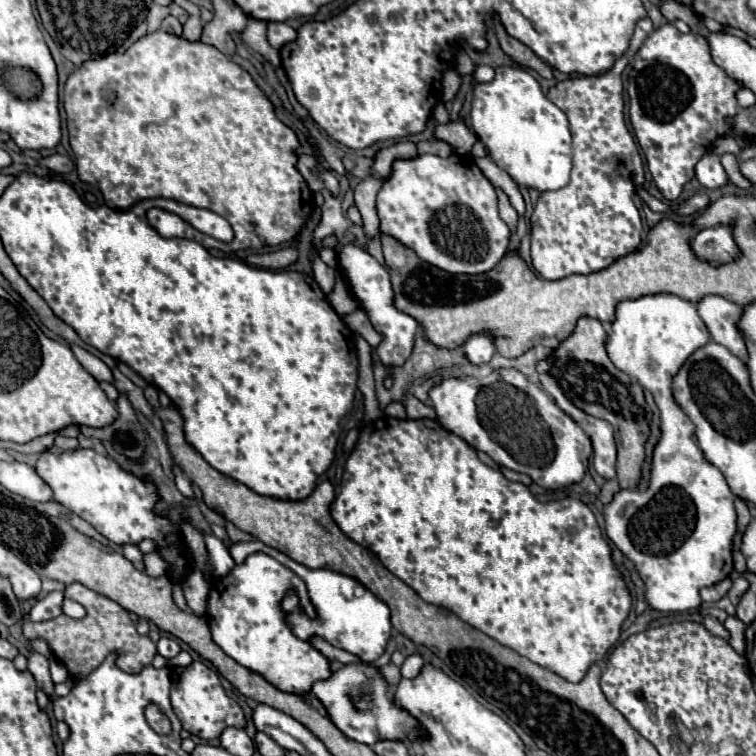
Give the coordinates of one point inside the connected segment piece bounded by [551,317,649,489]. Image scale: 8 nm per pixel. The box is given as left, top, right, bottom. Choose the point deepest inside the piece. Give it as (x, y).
(589, 379)

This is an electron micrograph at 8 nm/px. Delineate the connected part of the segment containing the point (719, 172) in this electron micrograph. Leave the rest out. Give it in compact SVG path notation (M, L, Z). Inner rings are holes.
M707 153L697 161L695 179L707 189L717 189L727 183L727 173L715 153Z

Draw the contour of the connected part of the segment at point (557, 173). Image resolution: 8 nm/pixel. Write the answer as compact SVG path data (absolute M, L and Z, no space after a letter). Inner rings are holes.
M497 67L495 79L473 87L471 129L485 145L489 157L525 187L539 191L561 189L571 173L571 133L565 113L543 93L539 81L519 67Z

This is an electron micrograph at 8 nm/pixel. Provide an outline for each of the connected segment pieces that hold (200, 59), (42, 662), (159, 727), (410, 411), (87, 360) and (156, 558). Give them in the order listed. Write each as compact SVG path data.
M155 31L149 35L143 35L137 43L133 43L125 53L113 53L103 59L93 59L77 67L67 83L65 83L65 111L67 111L67 129L69 129L69 141L75 157L75 167L79 173L79 179L83 183L89 183L97 187L103 193L105 203L111 207L119 207L119 211L127 211L127 207L133 207L137 201L151 199L151 197L163 197L163 199L173 199L185 205L193 207L203 207L209 209L229 221L229 225L235 231L235 239L229 243L233 251L239 249L261 249L263 245L281 245L285 241L295 241L301 225L309 217L311 209L315 207L313 193L309 191L305 179L297 171L297 155L295 149L299 147L297 135L283 125L273 111L271 101L261 93L261 89L255 85L251 75L243 71L237 63L231 61L231 57L223 55L219 49L213 45L205 45L201 41L187 41L177 35L165 33L165 31Z
M29 653L27 655L27 669L31 671L31 675L35 677L35 683L41 691L47 693L47 697L55 697L53 695L53 681L49 675L49 661L47 657L39 655L39 653Z
M149 705L145 709L145 719L155 733L159 733L159 735L169 735L171 733L171 723L157 705Z
M405 395L405 411L408 419L434 419L436 417L435 410L421 401L417 401L413 395Z
M69 345L69 347L71 347L71 351L73 351L73 355L77 357L77 361L79 361L97 381L113 381L111 369L109 369L103 361L99 361L95 355L91 355L89 351L85 351L85 349L79 347L79 345Z
M157 551L145 555L145 573L147 575L159 577L159 575L165 575L167 569L169 569L169 563Z

